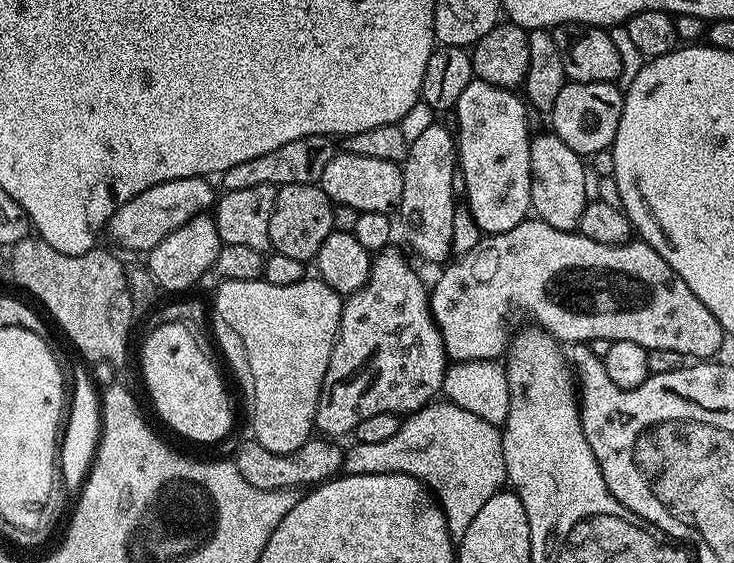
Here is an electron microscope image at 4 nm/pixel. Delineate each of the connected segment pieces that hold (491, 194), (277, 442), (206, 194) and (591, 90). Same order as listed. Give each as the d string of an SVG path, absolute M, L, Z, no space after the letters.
M473 78L462 90L453 115L456 115L457 163L466 188L466 206L483 233L492 235L513 229L531 211L528 111L525 101L511 89L500 88Z
M263 278L250 282L222 282L215 291L220 293L220 316L240 332L240 340L244 340L244 348L248 348L248 360L252 360L257 416L256 425L250 428L251 435L266 446L266 450L274 450L274 454L290 454L307 442L314 432L318 398L344 309L341 293L326 286L319 278L305 278L302 282L294 282L294 286L270 286L270 282Z
M203 176L178 178L170 182L162 182L158 186L150 186L150 190L142 190L130 202L126 202L108 220L107 235L112 235L124 248L132 252L147 254L152 251L162 238L174 234L178 226L195 216L205 215L213 207L214 195L207 179Z
M565 82L562 91L558 93L558 99L550 113L551 131L555 132L558 138L562 138L562 142L566 142L566 146L570 146L570 150L574 150L581 158L591 158L595 152L606 152L612 147L624 109L624 92L616 87L615 83L606 82Z

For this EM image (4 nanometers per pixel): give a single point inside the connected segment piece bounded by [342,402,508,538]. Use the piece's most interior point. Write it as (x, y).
(459, 456)

